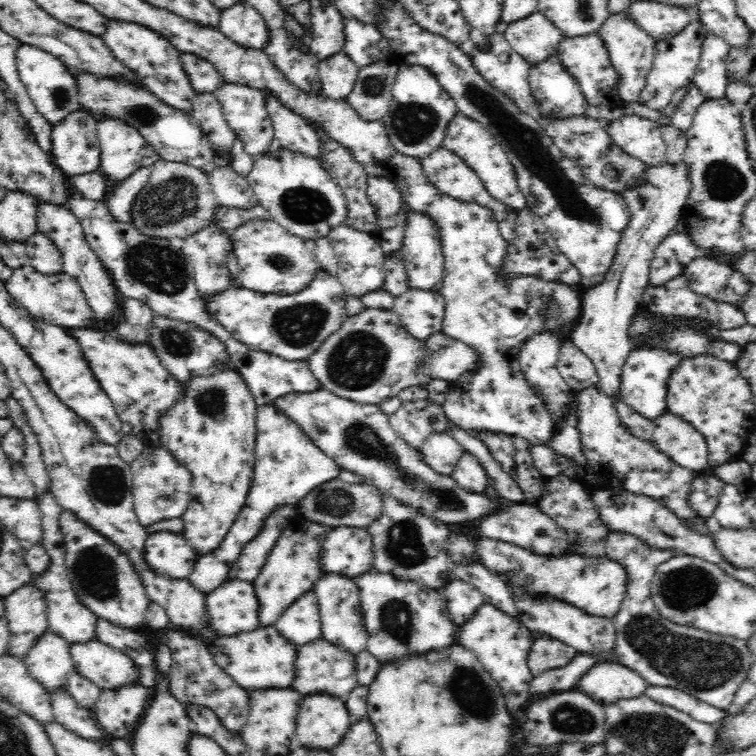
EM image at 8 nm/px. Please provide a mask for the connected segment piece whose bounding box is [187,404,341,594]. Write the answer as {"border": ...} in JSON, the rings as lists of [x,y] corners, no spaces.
{"border":[[[270,404],[258,406],[255,423],[254,476],[246,502],[220,546],[210,554],[198,555],[192,572],[187,576],[194,588],[204,594],[226,583],[232,563],[240,556],[242,548],[262,530],[266,516],[283,505],[296,505],[317,486],[339,478],[341,468],[338,462],[326,456],[294,421],[276,407]]]}

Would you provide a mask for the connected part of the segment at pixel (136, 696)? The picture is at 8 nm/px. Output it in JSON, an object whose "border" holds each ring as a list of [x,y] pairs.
{"border":[[[139,682],[122,688],[103,689],[91,708],[93,717],[107,736],[124,738],[134,730],[138,718],[144,716],[150,698],[148,687]]]}

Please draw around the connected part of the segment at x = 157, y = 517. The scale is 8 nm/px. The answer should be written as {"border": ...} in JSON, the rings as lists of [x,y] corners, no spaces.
{"border":[[[146,446],[142,454],[129,464],[133,474],[133,499],[139,523],[146,529],[161,520],[180,518],[189,512],[191,472],[166,452],[164,447]]]}

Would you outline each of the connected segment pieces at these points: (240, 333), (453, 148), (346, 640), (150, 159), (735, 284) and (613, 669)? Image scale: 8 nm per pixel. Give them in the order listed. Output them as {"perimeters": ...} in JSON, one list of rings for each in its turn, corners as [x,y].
{"perimeters":[[[[328,238],[316,241],[319,267],[314,280],[302,292],[271,295],[238,286],[218,294],[201,296],[206,313],[250,350],[262,350],[286,360],[306,361],[349,317],[344,309],[346,291],[338,278],[339,258]]],[[[458,112],[448,124],[443,148],[464,160],[467,166],[480,178],[492,197],[503,203],[507,209],[527,208],[526,197],[517,184],[514,168],[505,154],[504,148],[498,144],[492,134],[480,122]]],[[[339,574],[323,575],[312,590],[317,597],[321,619],[321,638],[354,656],[367,650],[369,637],[359,608],[359,590],[351,577]]],[[[112,118],[98,119],[97,124],[97,136],[101,151],[100,170],[110,184],[117,184],[125,180],[140,168],[151,167],[159,159],[159,154],[147,145],[147,141],[133,126]]],[[[706,256],[695,258],[687,264],[682,276],[695,294],[736,306],[742,304],[753,285],[730,264]]],[[[597,662],[578,678],[576,690],[580,690],[597,703],[612,704],[617,700],[644,694],[648,685],[638,672],[627,666]]]]}

